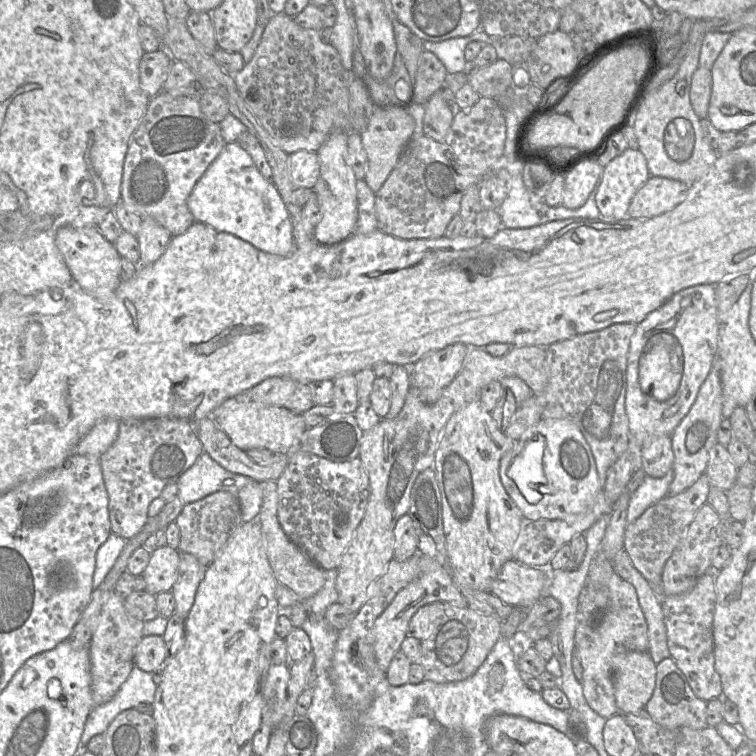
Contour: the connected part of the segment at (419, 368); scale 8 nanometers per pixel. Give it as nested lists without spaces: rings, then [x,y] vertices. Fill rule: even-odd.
[[[462,343],[429,352],[410,369],[410,387],[417,388],[420,399],[427,405],[435,404],[443,390],[462,368],[470,348]]]

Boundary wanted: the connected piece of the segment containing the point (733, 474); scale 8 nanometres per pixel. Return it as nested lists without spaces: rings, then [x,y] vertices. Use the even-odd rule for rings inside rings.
[[[716,443],[709,452],[705,469],[711,488],[728,492],[737,482],[738,467],[732,461],[727,448]]]

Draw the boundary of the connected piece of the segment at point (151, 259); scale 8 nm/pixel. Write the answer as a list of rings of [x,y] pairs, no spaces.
[[[141,217],[136,239],[140,248],[141,267],[156,262],[166,251],[172,238],[171,233],[151,217]]]

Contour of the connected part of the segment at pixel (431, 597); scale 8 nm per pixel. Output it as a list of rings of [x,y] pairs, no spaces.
[[[421,555],[418,576],[400,590],[383,613],[375,620],[372,627],[373,648],[378,666],[386,672],[394,655],[400,650],[407,637],[408,627],[413,615],[423,606],[434,602],[446,602],[461,607],[468,607],[460,589],[450,573],[433,558]]]

